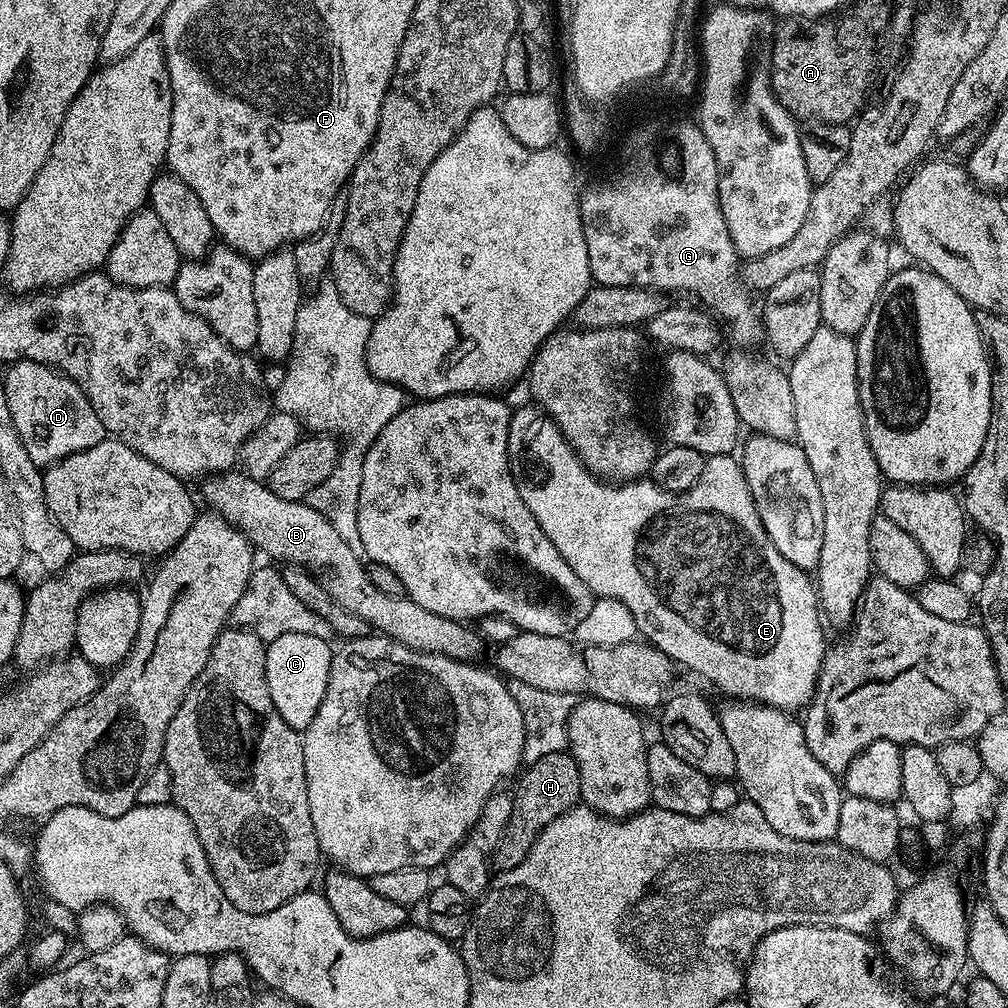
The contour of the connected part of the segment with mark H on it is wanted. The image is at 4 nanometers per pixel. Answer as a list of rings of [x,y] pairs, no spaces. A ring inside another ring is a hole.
[[[567,750],[547,754],[546,757],[529,763],[523,769],[519,780],[520,785],[517,786],[516,792],[514,791],[508,830],[504,833],[504,839],[500,841],[500,847],[494,857],[495,867],[500,870],[518,866],[518,862],[522,862],[526,854],[530,854],[532,844],[541,830],[550,826],[550,822],[554,822],[554,818],[558,818],[563,812],[577,807],[580,800],[578,766],[571,752]]]

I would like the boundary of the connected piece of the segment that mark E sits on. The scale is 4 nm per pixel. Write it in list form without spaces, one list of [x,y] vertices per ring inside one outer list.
[[[539,407],[516,408],[510,418],[510,430],[508,431],[508,461],[512,467],[512,476],[518,486],[518,494],[522,494],[522,502],[526,502],[526,510],[534,514],[538,526],[554,542],[558,554],[570,562],[570,570],[586,582],[586,586],[592,591],[593,597],[614,596],[632,614],[636,623],[637,633],[645,641],[659,649],[677,665],[685,664],[692,672],[701,672],[712,684],[717,684],[730,698],[739,698],[744,702],[768,704],[772,708],[785,710],[803,709],[812,703],[812,695],[816,692],[816,683],[820,677],[820,667],[824,661],[826,644],[824,645],[824,628],[820,602],[816,595],[815,585],[808,579],[807,573],[782,558],[770,542],[766,530],[762,526],[762,518],[756,509],[754,498],[750,494],[750,486],[744,477],[744,469],[739,459],[735,460],[732,454],[717,454],[705,459],[702,478],[688,492],[667,492],[662,490],[651,479],[641,478],[627,482],[609,482],[595,476],[586,465],[580,461],[576,451],[568,444],[562,430],[549,418],[548,413]]]

